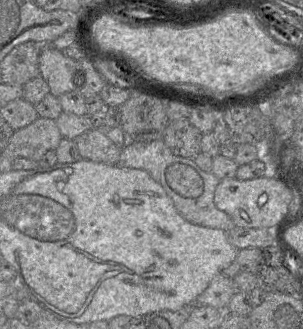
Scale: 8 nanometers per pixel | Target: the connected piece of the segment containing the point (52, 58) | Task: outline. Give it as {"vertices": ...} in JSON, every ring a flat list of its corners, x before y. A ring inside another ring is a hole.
{"vertices":[[40,45,39,75,47,82,51,94,59,97,78,90,73,75,79,61,72,59,51,45]]}

